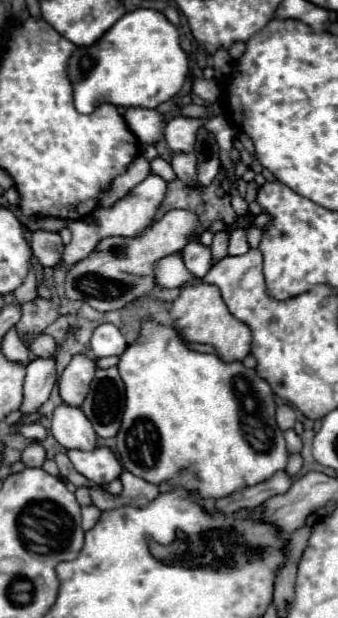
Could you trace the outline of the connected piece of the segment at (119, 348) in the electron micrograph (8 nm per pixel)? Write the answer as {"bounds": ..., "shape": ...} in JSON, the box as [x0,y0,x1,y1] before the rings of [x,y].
{"bounds":[90,324,128,358],"shape":[[[100,324],[90,340],[90,350],[94,358],[120,356],[126,350],[128,342],[114,324]]]}

